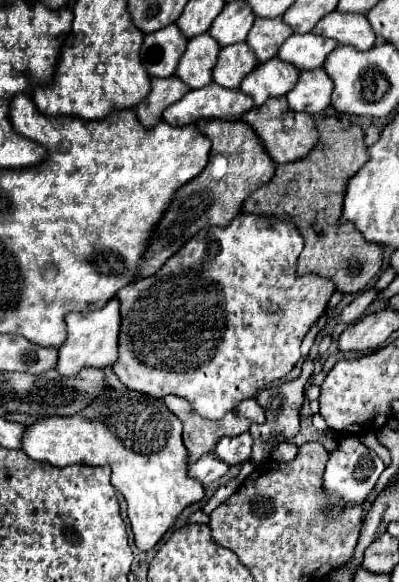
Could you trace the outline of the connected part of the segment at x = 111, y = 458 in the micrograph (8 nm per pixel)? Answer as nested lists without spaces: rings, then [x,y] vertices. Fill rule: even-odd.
[[[105,389],[95,401],[83,407],[79,413],[69,417],[45,417],[35,421],[23,431],[21,449],[35,461],[47,461],[55,467],[67,467],[73,463],[81,465],[109,465],[111,485],[123,493],[127,501],[127,515],[135,535],[135,545],[141,551],[151,549],[163,533],[173,525],[177,515],[191,503],[201,501],[205,491],[203,485],[187,477],[187,449],[181,441],[181,421],[163,405],[161,399],[131,391],[131,389]]]

